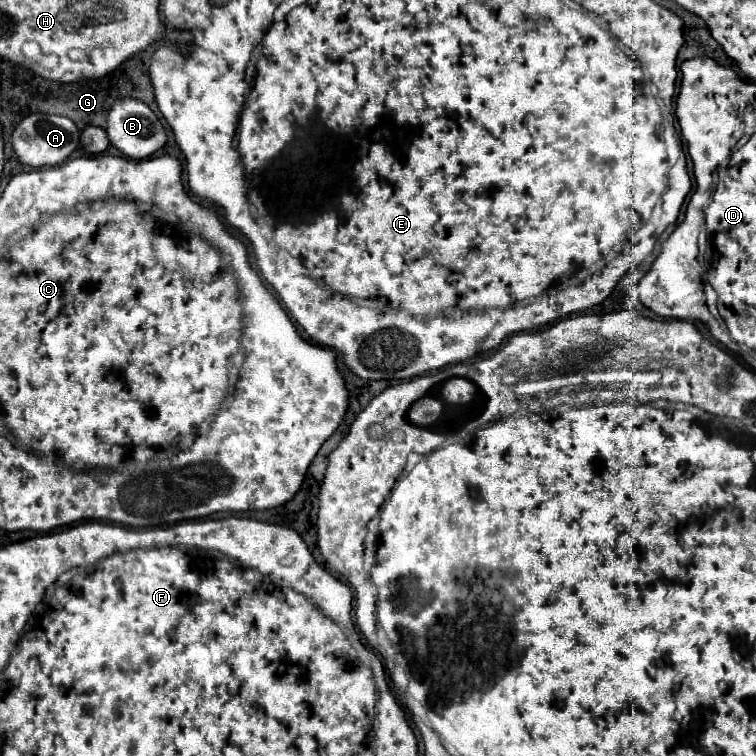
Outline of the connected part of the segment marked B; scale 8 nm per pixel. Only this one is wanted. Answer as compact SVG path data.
M120 98L114 102L114 106L108 112L106 132L112 146L116 146L126 158L132 158L132 160L144 160L152 156L156 150L160 150L168 142L166 128L158 120L158 116L144 102L134 98Z

